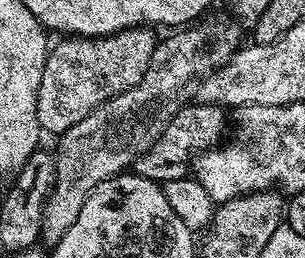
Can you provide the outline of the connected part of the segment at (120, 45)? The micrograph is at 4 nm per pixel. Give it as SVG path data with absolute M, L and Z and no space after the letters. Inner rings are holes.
M147 25L128 27L126 31L119 31L115 35L101 35L98 37L63 37L60 43L50 48L45 61L45 73L41 73L41 85L37 89L37 121L44 132L52 137L65 134L77 121L89 117L103 104L117 97L122 91L135 87L149 67L157 42L152 28Z

